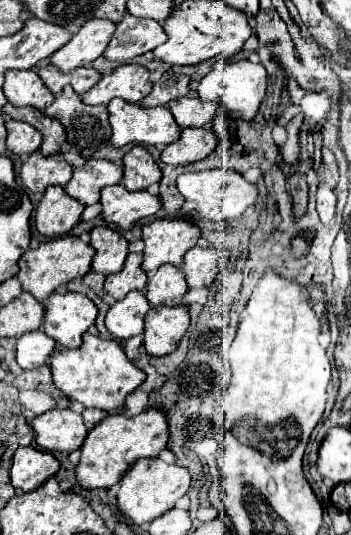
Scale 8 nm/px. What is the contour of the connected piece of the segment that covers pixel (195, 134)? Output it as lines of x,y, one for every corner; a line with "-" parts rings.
187,127
181,131
181,137
167,145
161,153
161,161
169,165
195,163
205,159
217,147
217,137
213,129
203,127

